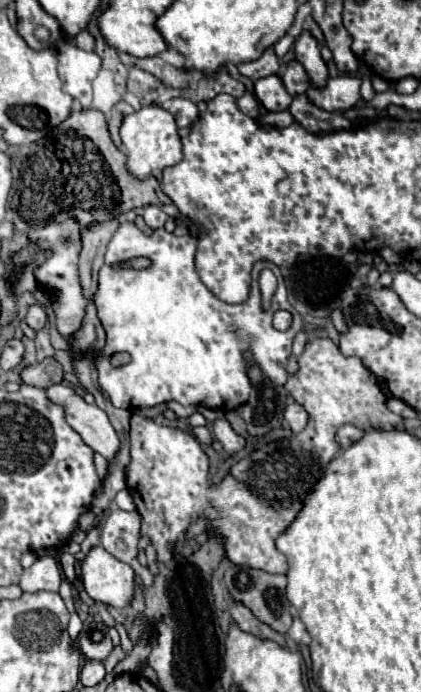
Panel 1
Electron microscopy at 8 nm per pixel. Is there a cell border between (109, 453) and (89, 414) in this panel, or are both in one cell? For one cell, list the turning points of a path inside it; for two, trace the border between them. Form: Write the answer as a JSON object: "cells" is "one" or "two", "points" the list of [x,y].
{"cells":"one","points":[[101,434]]}

